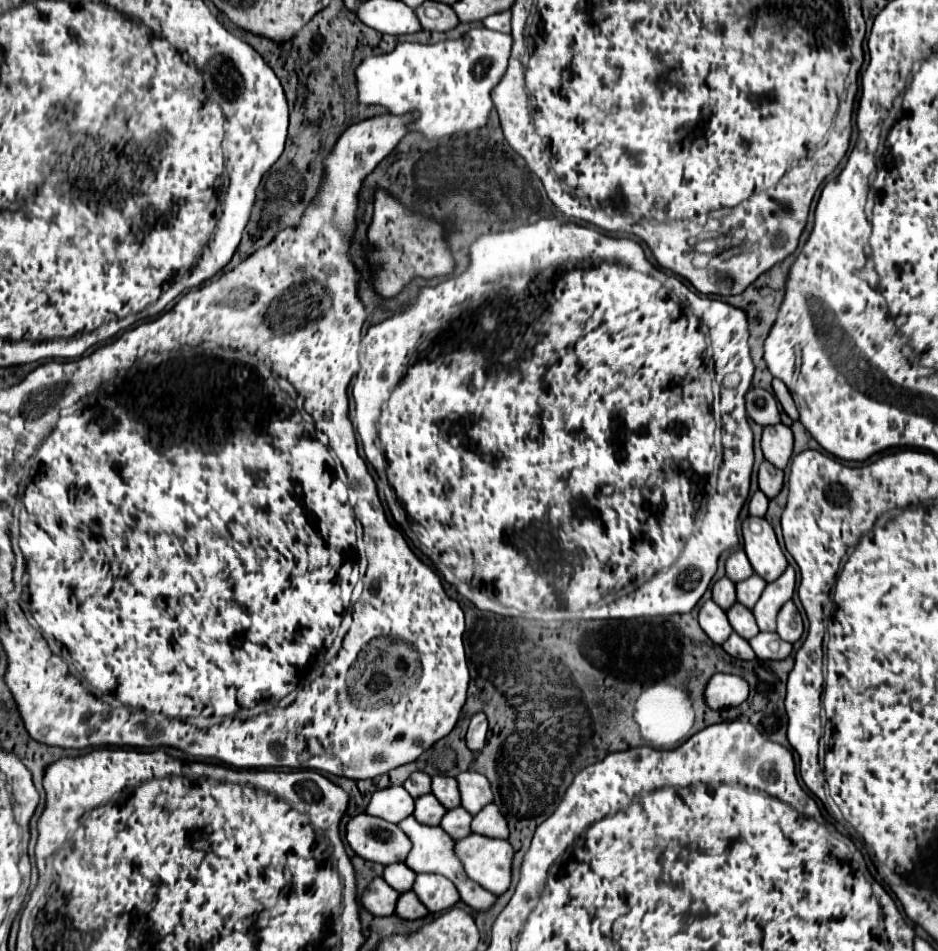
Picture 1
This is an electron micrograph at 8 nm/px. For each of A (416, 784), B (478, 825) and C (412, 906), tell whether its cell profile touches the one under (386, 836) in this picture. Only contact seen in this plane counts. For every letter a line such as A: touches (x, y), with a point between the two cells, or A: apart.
A: apart
B: apart
C: apart

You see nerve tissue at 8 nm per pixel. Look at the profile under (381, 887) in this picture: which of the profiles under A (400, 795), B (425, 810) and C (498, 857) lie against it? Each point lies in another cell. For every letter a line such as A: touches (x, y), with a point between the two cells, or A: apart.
A: apart
B: apart
C: apart

